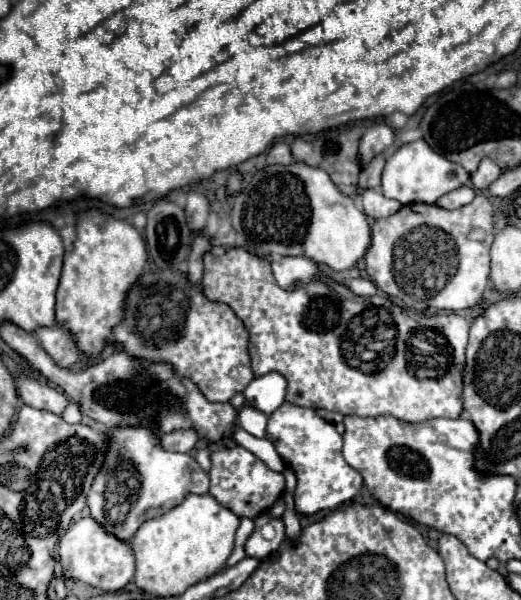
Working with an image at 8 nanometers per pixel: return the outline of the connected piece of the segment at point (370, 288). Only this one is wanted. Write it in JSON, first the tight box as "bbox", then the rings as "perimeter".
{"bbox":[349,278,377,296],"perimeter":[[[355,278],[349,282],[349,288],[355,292],[355,294],[361,294],[361,296],[373,296],[377,292],[375,284],[369,280],[369,278]]]}

